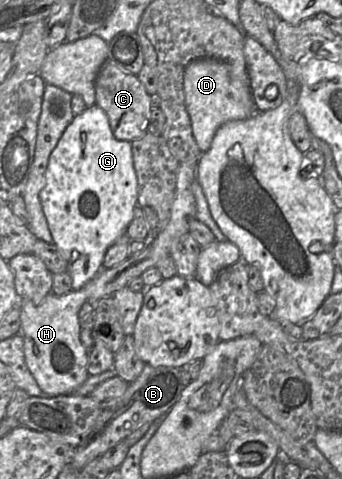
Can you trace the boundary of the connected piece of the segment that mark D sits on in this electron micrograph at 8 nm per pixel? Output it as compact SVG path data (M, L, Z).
M196 59L186 66L184 93L193 136L202 153L210 148L215 132L222 124L246 119L256 112L250 86L232 81L228 67L216 59Z

